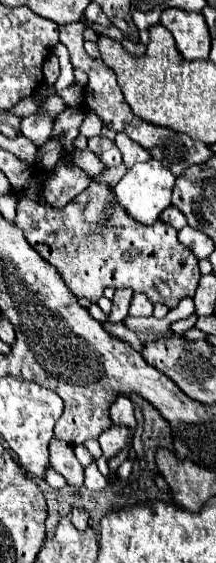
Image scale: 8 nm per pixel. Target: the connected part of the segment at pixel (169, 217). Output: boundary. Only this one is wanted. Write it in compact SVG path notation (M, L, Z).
M169 207L169 209L165 209L165 213L161 213L161 217L159 217L161 221L165 221L165 223L169 223L171 227L175 227L177 231L179 229L183 229L185 225L187 225L187 219L185 219L185 215L177 209L177 207Z

